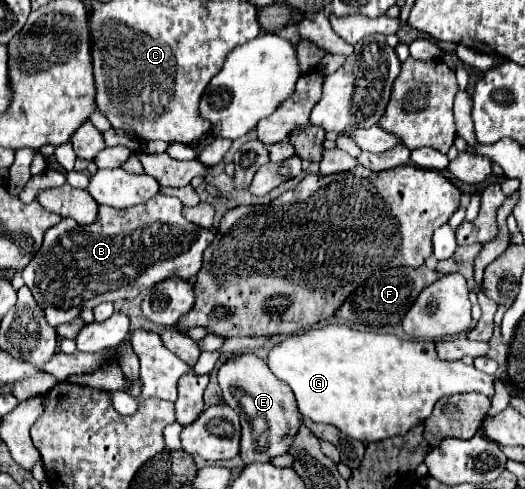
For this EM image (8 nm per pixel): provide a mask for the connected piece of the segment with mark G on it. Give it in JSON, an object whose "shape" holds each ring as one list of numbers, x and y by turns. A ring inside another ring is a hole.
{"shape":[[328,325,296,337,286,337,270,349,268,365,292,387,302,417,310,417,314,423,330,423,362,443,384,441,394,435,408,433,430,417,436,401,442,397,469,391,484,393,486,397,494,395,492,375,484,375,474,365,466,365,462,361,438,359,432,341,404,341,394,335,356,331,346,325]]}

